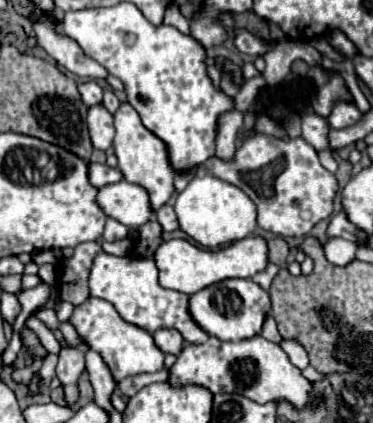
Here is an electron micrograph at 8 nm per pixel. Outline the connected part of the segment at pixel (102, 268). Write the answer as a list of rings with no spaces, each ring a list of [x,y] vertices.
[[[101,252],[93,262],[89,288],[91,296],[111,302],[127,322],[145,328],[147,332],[155,332],[157,328],[175,328],[191,344],[203,344],[209,340],[209,334],[193,320],[189,312],[189,296],[183,292],[167,290],[159,284],[159,268],[155,260],[149,258],[133,260],[129,256],[121,258]]]

